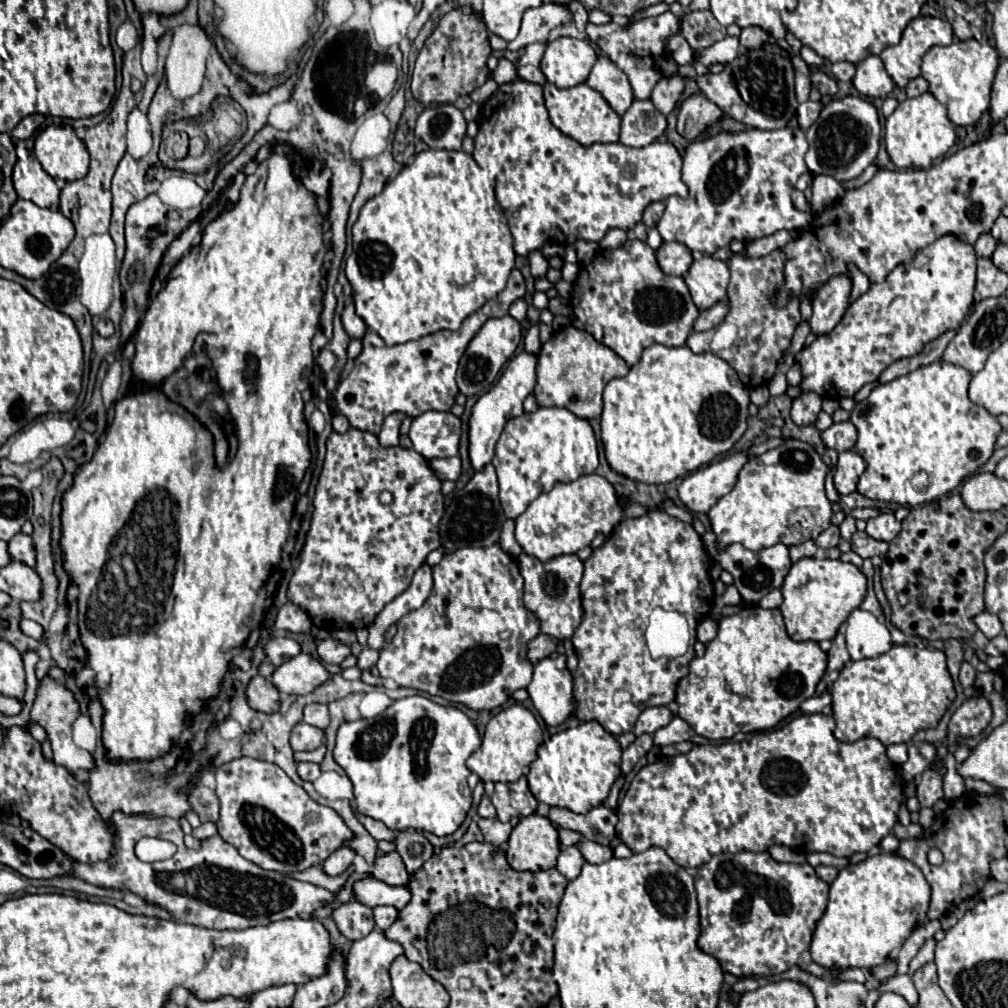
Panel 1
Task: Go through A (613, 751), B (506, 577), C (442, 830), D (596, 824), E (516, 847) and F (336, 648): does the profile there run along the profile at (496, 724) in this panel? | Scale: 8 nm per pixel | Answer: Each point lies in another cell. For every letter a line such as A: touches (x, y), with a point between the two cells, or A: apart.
A: touches (535, 759)
B: touches (500, 708)
C: touches (471, 754)
D: apart
E: apart
F: apart

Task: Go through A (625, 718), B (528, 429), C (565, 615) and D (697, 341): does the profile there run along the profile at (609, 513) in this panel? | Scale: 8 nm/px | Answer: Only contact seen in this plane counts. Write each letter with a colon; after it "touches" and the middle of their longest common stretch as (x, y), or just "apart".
A: touches (615, 527)
B: touches (551, 488)
C: touches (549, 559)
D: apart

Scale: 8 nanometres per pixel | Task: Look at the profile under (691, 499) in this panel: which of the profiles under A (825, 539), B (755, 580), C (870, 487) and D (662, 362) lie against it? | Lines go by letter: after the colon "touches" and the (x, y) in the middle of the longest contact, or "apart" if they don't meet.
A: apart
B: apart
C: apart
D: touches (693, 471)

